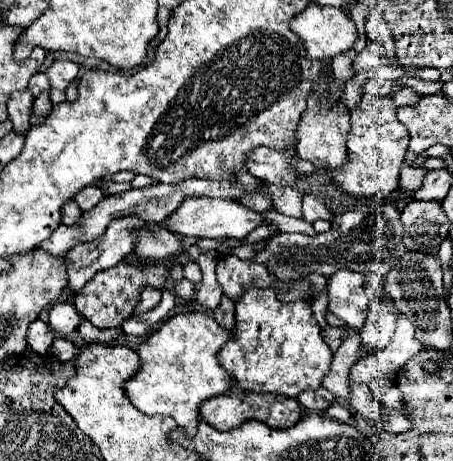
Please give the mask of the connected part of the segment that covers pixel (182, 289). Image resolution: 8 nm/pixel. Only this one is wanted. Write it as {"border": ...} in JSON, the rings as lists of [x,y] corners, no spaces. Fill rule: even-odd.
{"border":[[[183,279],[181,283],[175,285],[175,295],[179,295],[181,299],[191,299],[193,293],[195,293],[195,285],[189,283],[187,279]]]}

